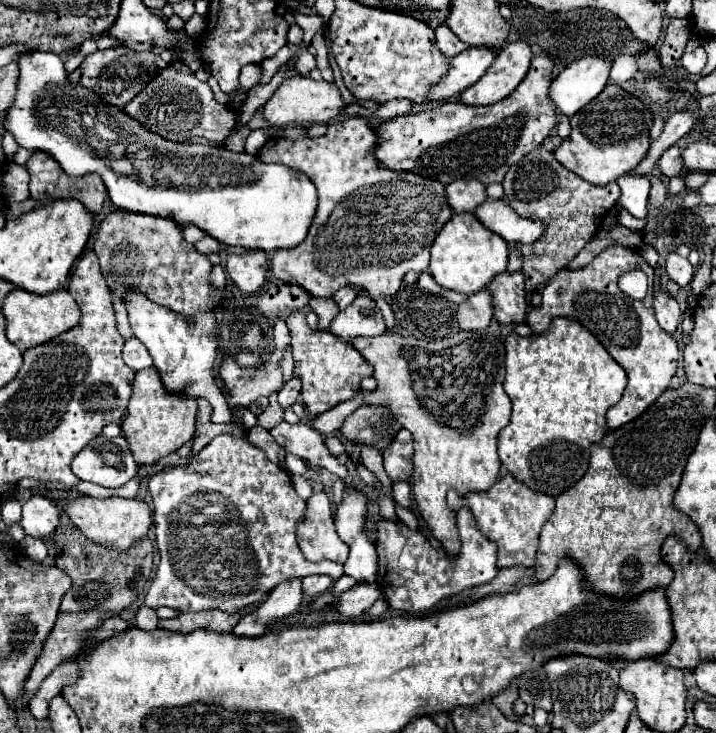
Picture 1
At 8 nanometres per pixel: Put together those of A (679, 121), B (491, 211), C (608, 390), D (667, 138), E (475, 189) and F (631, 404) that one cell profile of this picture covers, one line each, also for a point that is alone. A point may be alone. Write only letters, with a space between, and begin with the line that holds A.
A D
B
C
E
F

